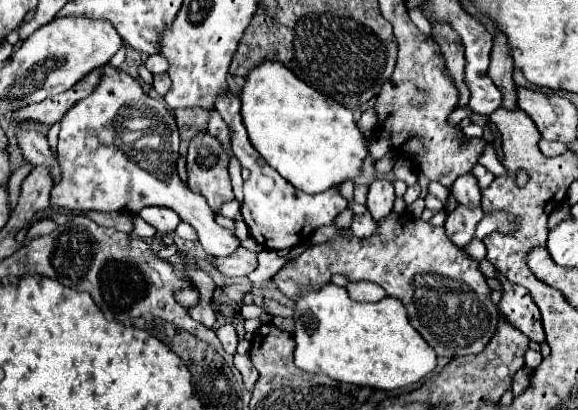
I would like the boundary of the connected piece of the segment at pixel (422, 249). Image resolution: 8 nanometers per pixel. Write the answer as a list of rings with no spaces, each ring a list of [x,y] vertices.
[[[390,213],[382,221],[378,221],[378,229],[374,235],[366,239],[354,237],[346,227],[336,239],[330,239],[320,245],[308,247],[300,257],[290,259],[276,275],[274,283],[276,287],[290,297],[292,301],[298,301],[300,293],[308,293],[314,289],[320,289],[324,283],[330,283],[332,275],[344,275],[348,281],[374,281],[384,287],[384,291],[390,297],[398,297],[404,307],[408,309],[408,319],[412,327],[426,339],[426,343],[436,351],[440,357],[460,357],[470,353],[480,353],[490,337],[496,331],[500,311],[490,301],[490,287],[486,285],[486,277],[478,271],[478,263],[466,257],[466,253],[456,247],[444,227],[434,227],[428,221],[422,221],[420,217],[404,217]]]

